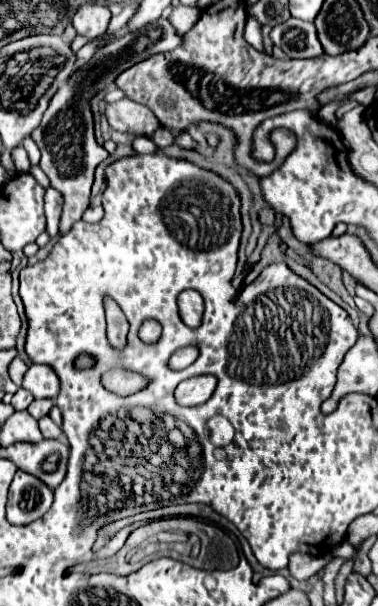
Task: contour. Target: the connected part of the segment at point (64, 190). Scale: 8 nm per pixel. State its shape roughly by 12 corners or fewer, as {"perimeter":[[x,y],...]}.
{"perimeter":[[166,17],[132,31],[76,69],[32,139],[62,195],[60,233],[90,203],[94,139],[88,99],[124,69],[184,37]]}

